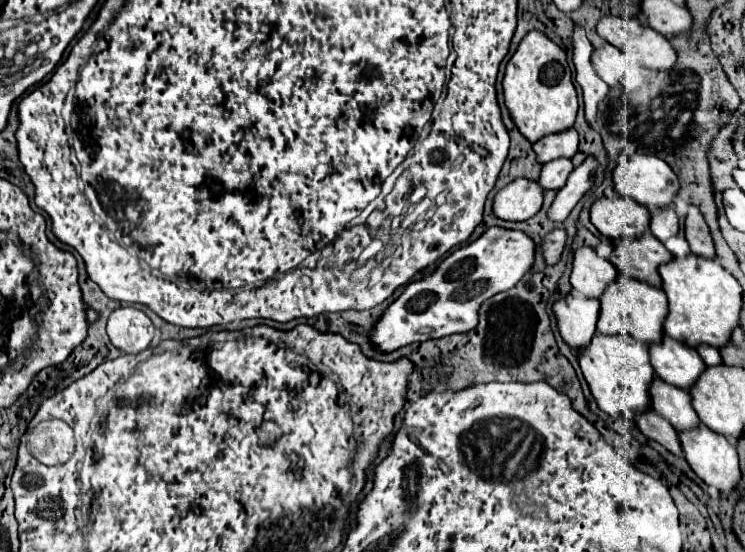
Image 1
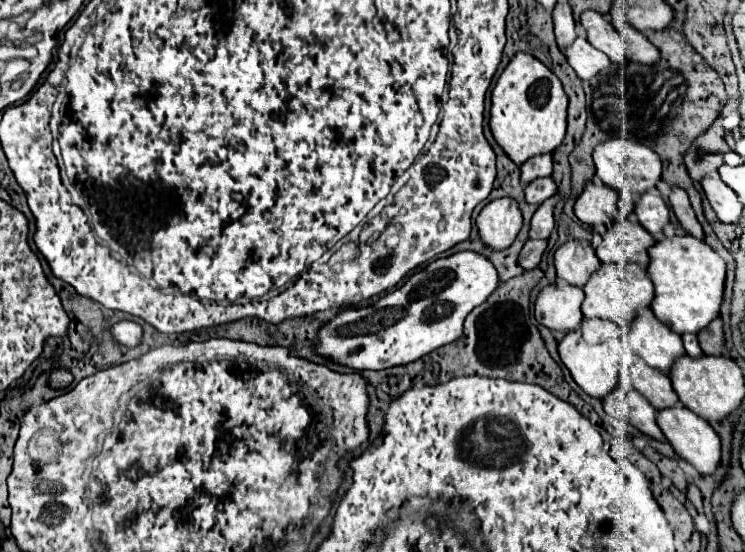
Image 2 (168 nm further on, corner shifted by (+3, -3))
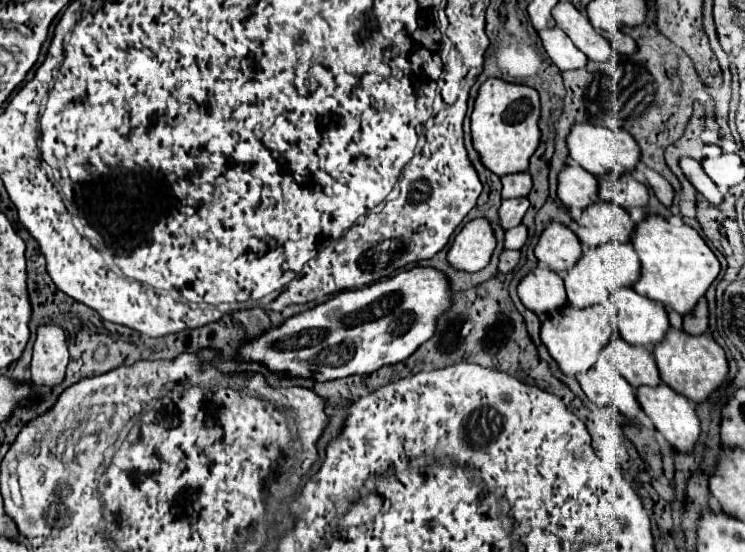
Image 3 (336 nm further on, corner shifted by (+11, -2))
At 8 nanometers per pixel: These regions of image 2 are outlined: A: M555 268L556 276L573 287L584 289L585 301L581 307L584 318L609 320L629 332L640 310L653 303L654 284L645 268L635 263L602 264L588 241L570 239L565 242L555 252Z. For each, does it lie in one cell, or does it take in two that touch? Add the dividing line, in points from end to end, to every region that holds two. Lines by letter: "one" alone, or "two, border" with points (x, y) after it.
A: two, border (602, 264), (590, 276), (584, 288)

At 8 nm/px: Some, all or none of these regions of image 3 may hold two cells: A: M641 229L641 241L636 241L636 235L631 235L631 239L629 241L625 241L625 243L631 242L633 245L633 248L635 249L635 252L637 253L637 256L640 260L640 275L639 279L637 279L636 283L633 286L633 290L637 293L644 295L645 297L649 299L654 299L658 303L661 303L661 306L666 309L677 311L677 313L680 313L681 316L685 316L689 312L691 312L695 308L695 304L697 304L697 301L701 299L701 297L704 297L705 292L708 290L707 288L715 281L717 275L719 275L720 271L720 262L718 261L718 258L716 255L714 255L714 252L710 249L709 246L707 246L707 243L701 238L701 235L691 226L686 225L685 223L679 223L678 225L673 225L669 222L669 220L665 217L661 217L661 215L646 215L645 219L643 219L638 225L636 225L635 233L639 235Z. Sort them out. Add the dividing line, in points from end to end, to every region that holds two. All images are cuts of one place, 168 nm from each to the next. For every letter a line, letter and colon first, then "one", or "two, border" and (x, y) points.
A: one

